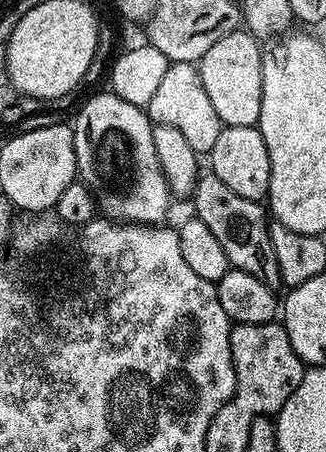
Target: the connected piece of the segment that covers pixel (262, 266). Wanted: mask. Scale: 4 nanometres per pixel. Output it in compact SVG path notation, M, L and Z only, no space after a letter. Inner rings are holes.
M209 168L199 169L192 199L193 213L201 222L208 224L212 236L220 240L224 247L224 256L228 256L231 267L243 270L259 278L272 288L279 285L278 265L272 252L268 216L259 203L244 200L244 196L236 196L220 176L216 176Z

